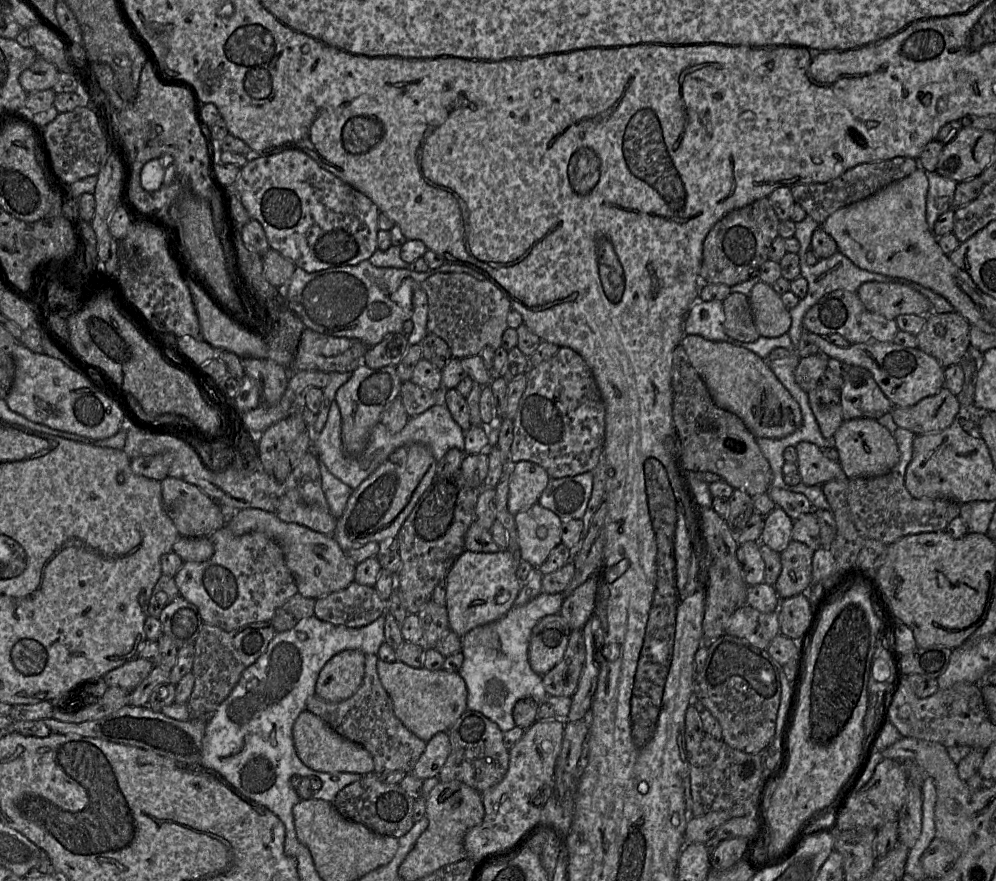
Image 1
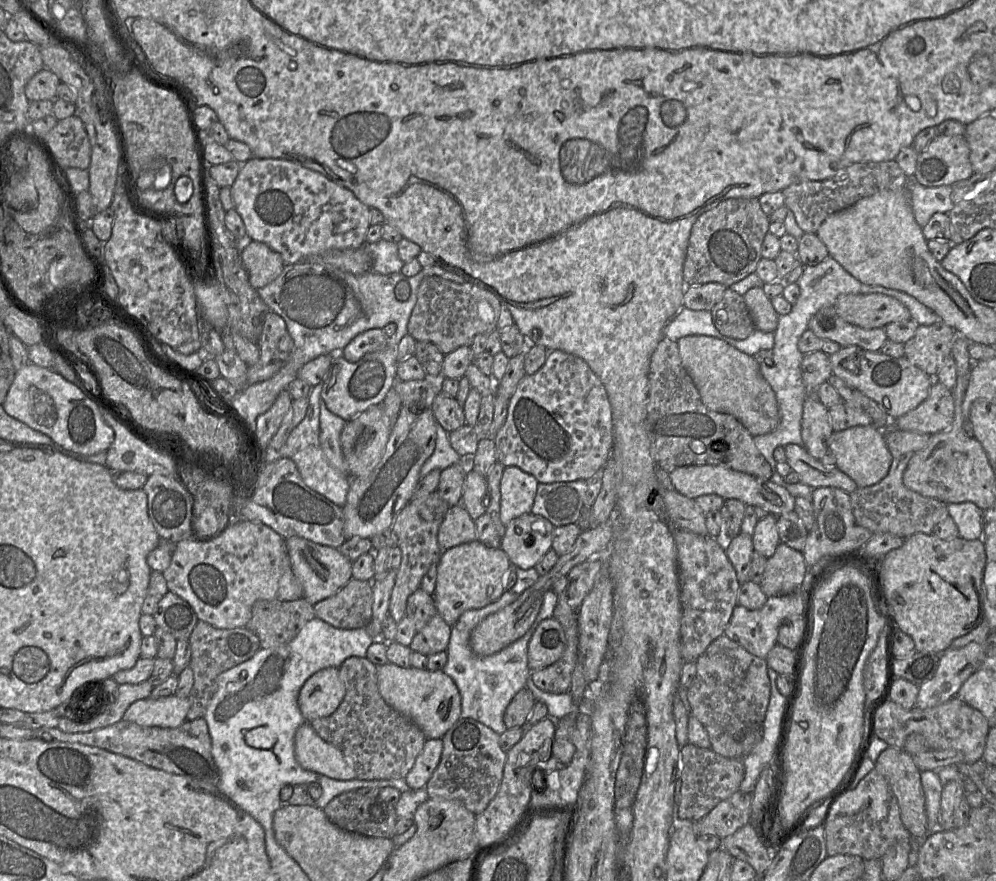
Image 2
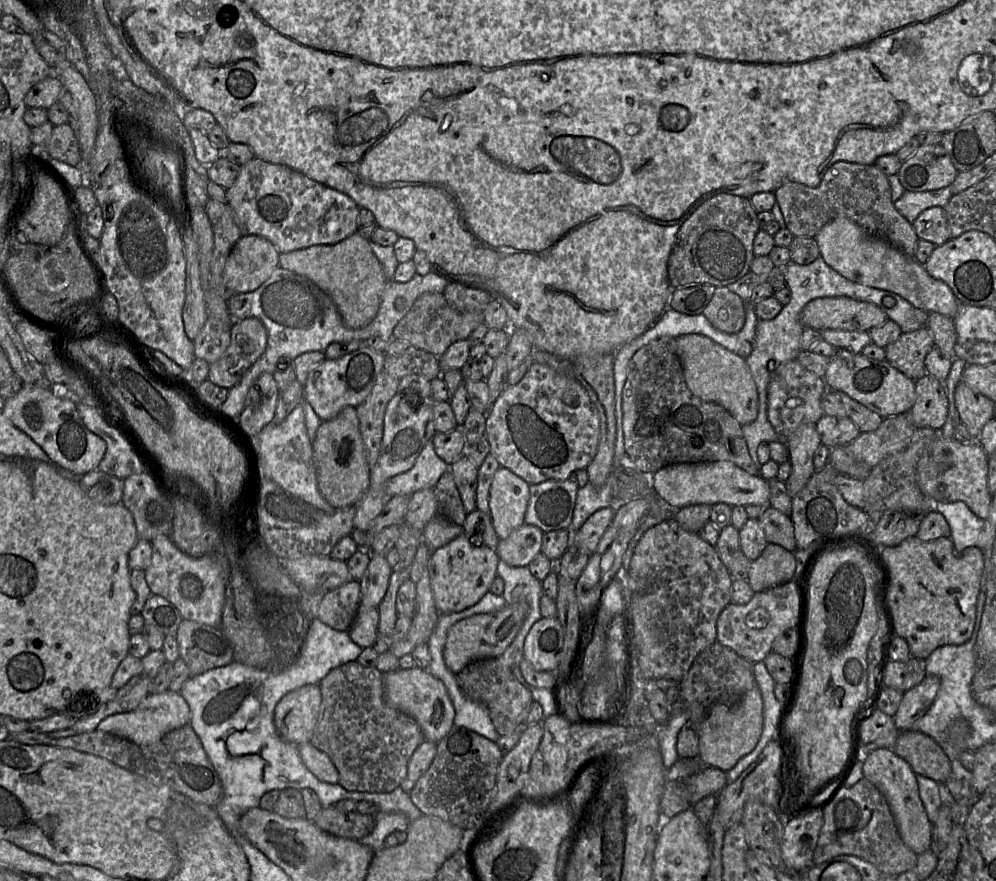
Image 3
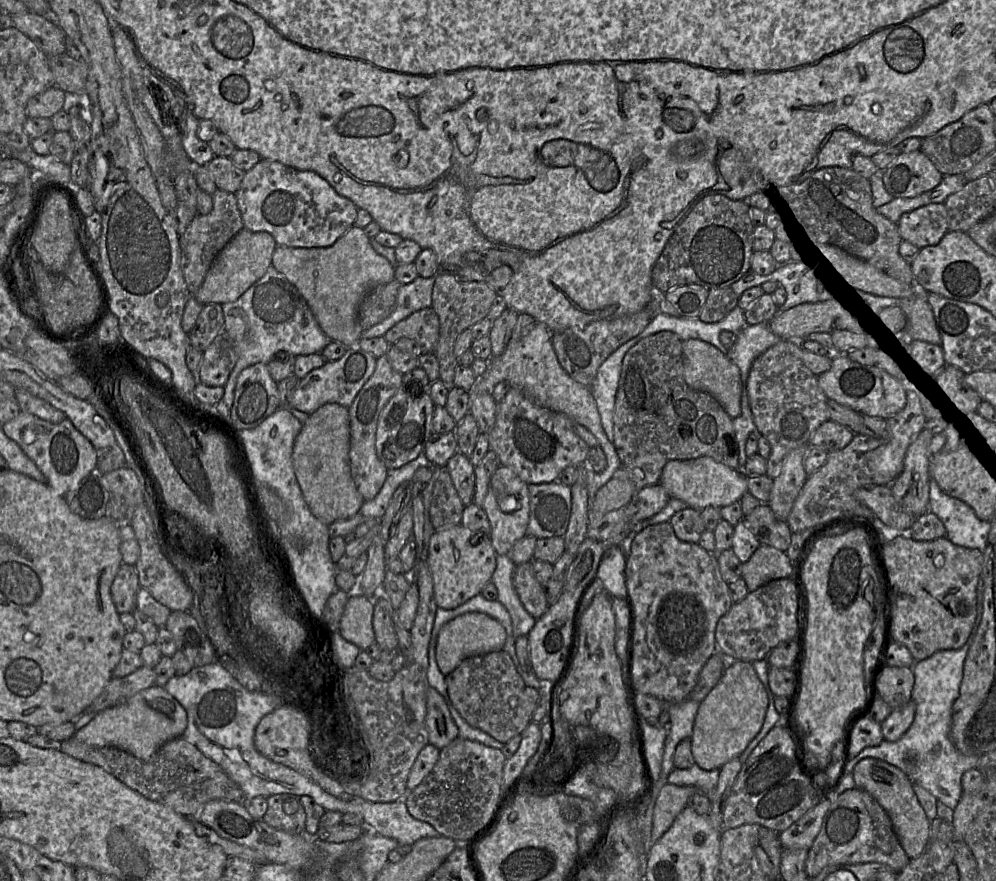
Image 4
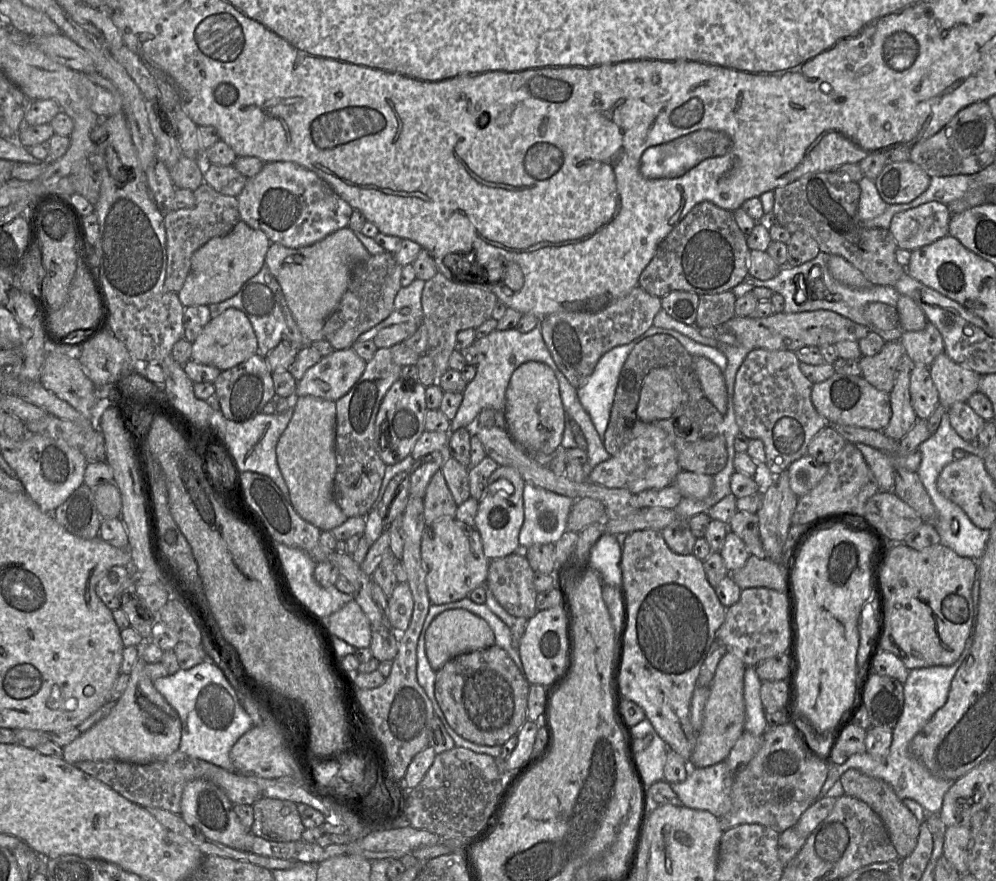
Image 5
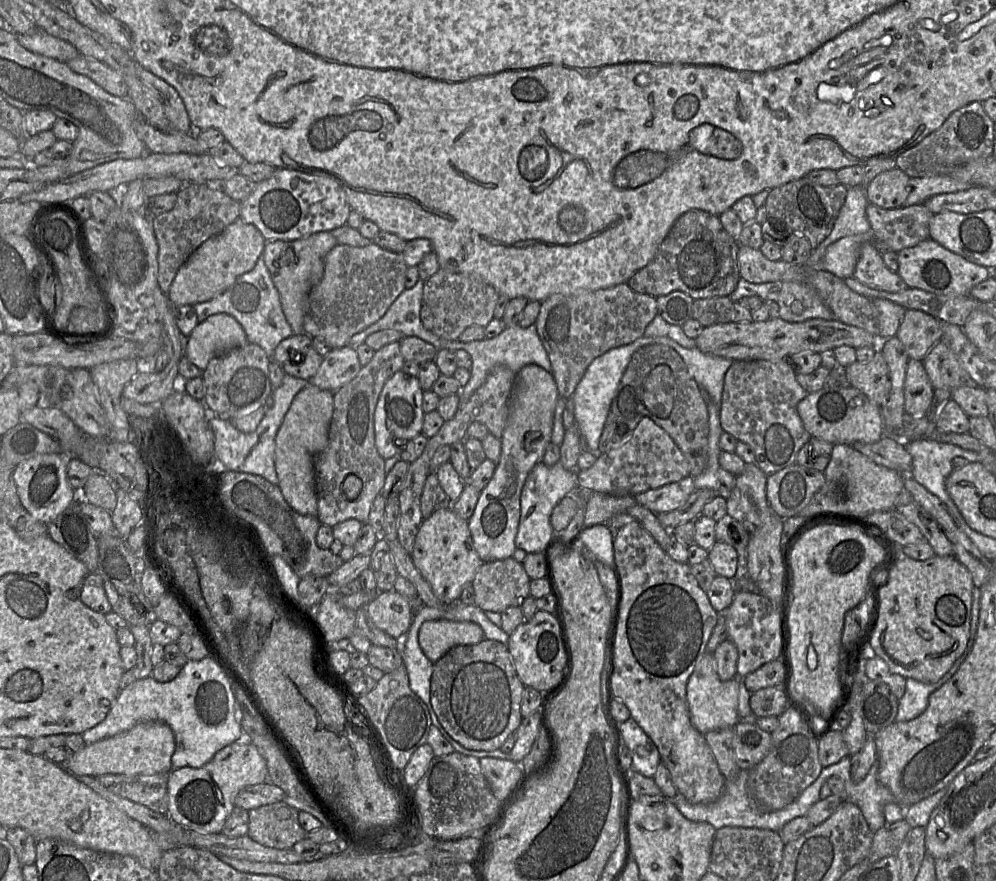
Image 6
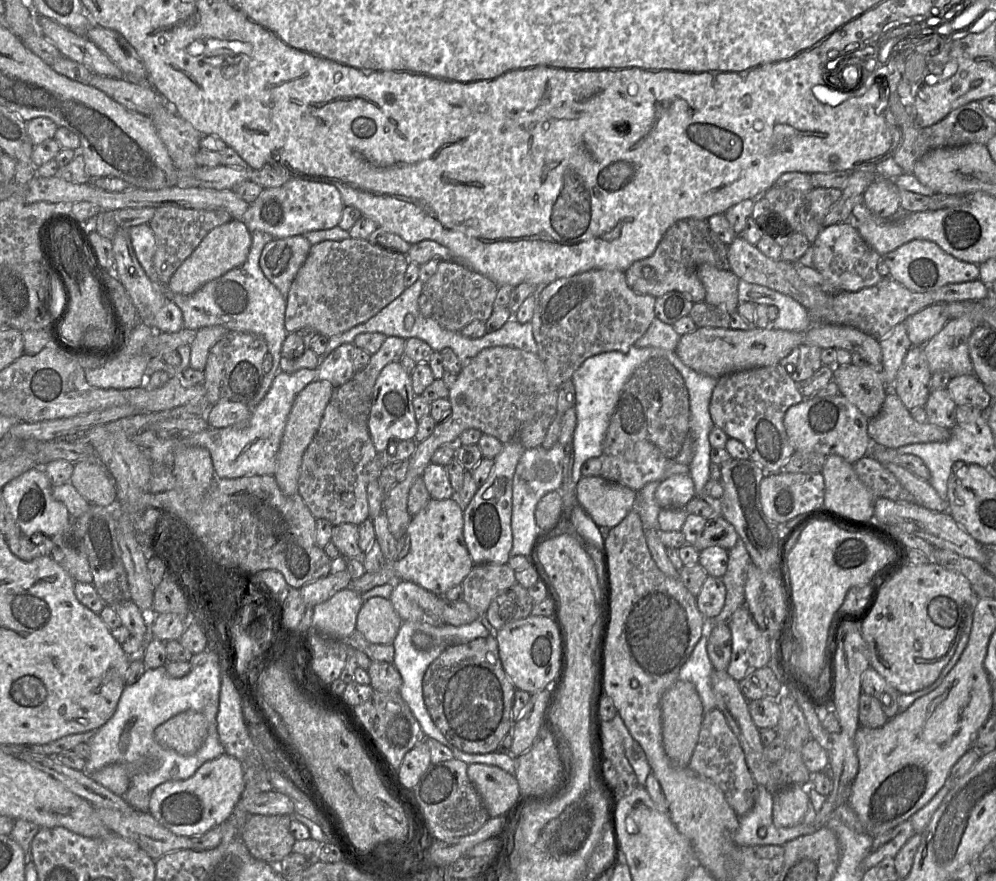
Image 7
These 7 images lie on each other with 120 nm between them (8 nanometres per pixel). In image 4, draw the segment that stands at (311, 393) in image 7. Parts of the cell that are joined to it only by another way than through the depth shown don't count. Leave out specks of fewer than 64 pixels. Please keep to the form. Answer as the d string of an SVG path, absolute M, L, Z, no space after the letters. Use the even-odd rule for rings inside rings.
M326 403L310 414L294 441L292 464L297 482L312 514L326 525L353 516L365 501L351 476L349 450L349 410L338 403Z

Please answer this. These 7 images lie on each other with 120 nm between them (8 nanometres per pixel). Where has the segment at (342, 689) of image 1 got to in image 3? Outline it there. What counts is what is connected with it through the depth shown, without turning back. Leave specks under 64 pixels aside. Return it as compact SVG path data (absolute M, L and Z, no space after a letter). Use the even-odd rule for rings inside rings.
M308 684L284 695L274 710L274 724L279 737L297 746L309 742L319 719L321 690L319 684Z

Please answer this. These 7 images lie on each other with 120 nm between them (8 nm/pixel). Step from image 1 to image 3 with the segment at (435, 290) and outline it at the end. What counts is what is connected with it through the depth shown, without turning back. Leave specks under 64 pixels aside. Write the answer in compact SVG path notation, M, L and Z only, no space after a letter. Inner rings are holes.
M424 293L394 327L392 337L441 357L451 344L467 340L472 331L482 323L485 323L484 312L461 312L447 303L443 293Z

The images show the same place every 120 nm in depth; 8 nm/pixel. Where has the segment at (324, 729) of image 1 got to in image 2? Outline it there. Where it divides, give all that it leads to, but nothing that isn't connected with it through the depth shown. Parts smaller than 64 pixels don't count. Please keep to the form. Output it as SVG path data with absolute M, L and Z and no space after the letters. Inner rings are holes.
M304 721L298 727L294 737L294 753L298 763L306 770L336 780L356 778L354 769L347 764L343 753L324 741L310 722Z

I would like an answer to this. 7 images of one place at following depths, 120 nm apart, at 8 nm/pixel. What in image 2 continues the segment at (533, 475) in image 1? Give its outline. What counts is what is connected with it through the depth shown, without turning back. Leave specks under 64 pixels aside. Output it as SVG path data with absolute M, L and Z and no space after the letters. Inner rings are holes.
M516 466L504 468L500 482L500 519L504 525L531 511L538 484L534 476Z

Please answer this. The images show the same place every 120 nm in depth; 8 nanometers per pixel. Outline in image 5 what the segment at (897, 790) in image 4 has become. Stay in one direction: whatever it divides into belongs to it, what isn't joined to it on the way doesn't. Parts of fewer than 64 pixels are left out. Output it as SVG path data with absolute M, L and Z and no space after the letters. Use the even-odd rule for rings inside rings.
M849 769L839 779L844 794L865 802L881 818L890 840L901 859L909 856L917 845L920 822L885 781L868 776L857 769Z

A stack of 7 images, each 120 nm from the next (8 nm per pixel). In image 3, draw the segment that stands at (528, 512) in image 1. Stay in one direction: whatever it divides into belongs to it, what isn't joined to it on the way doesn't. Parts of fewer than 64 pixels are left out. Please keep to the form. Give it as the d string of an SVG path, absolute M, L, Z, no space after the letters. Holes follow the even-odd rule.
M523 523L496 546L501 560L513 567L525 567L540 552L544 532L537 526Z

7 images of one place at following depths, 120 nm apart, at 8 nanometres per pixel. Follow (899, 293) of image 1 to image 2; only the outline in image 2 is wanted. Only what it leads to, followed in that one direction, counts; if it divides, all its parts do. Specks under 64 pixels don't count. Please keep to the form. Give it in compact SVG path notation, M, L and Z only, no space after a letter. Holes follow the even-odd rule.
M880 293L845 294L833 306L843 320L865 329L911 319L909 310L899 300Z

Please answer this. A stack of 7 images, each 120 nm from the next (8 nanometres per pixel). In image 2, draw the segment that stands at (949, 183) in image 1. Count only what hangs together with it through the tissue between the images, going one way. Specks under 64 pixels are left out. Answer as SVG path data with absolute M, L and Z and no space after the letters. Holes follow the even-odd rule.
M910 180L912 211L917 223L924 227L937 212L948 213L954 206L951 200L952 185L925 187Z

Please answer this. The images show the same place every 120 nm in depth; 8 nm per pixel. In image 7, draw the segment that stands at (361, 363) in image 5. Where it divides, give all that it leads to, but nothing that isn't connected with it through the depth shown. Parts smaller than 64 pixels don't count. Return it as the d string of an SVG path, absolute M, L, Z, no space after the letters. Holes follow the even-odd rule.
M353 343L342 344L320 361L318 380L328 381L333 387L339 387L349 381L354 372L353 358L356 347Z

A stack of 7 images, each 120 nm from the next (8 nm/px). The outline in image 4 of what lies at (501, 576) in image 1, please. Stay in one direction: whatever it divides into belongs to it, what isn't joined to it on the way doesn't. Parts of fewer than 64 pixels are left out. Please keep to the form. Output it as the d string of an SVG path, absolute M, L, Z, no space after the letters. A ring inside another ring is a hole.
M461 524L435 530L429 542L428 566L432 575L437 606L453 609L480 594L492 578L496 568L496 557L497 553L490 537L483 532L473 532ZM477 536L480 536L478 542L470 539Z

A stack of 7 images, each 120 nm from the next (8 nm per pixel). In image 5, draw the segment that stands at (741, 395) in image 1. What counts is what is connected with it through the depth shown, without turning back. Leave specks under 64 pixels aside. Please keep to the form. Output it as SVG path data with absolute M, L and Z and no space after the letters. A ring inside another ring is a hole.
M694 356L693 365L706 398L724 415L728 409L728 394L724 374L711 360Z

